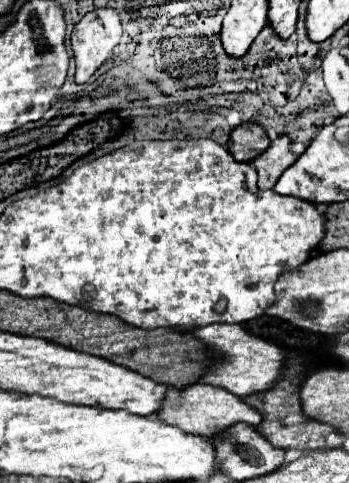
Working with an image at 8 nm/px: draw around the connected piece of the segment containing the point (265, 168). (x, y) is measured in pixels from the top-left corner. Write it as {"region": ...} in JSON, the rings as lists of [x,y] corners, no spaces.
{"region":[[[281,134],[271,142],[271,146],[265,152],[261,152],[253,160],[253,166],[259,172],[259,188],[263,190],[273,188],[279,176],[285,172],[285,168],[289,168],[297,160],[297,156],[291,152],[289,146],[291,146],[289,136]]]}

